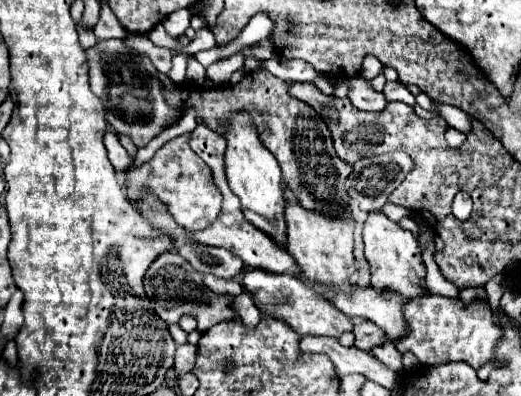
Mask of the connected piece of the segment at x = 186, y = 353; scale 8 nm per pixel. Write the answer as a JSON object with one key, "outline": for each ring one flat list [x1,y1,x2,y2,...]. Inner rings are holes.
{"outline":[[183,344,177,348,177,354,175,354,175,377,177,379,195,366,195,356,197,356,197,348,193,344]]}

